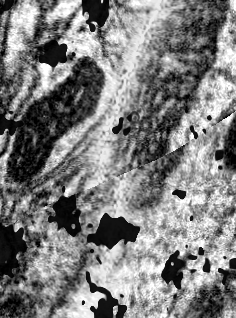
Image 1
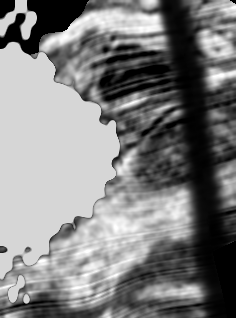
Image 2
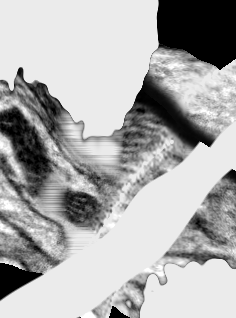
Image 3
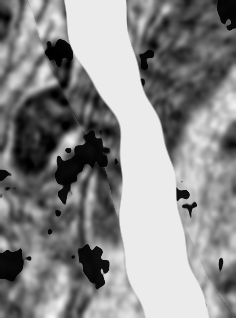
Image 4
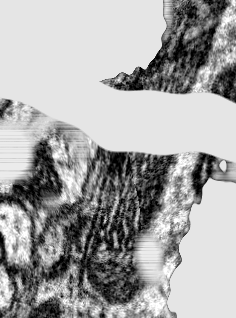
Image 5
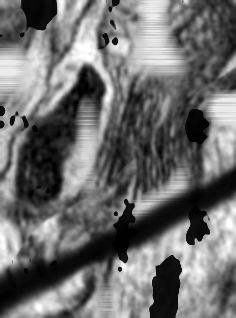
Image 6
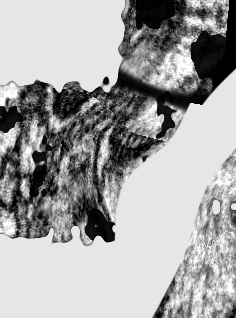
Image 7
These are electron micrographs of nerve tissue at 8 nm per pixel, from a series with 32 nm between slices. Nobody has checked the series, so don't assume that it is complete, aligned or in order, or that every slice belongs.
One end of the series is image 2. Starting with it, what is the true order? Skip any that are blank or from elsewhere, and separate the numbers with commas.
2, 7, 4, 1, 6, 3, 5

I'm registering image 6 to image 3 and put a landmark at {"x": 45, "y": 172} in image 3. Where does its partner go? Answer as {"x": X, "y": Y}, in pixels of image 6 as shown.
{"x": 66, "y": 135}

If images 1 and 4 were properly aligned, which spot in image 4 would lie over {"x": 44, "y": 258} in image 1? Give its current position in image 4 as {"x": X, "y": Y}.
{"x": 29, "y": 270}

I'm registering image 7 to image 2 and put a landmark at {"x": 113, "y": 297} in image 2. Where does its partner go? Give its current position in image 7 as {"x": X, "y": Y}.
{"x": 235, "y": 295}

